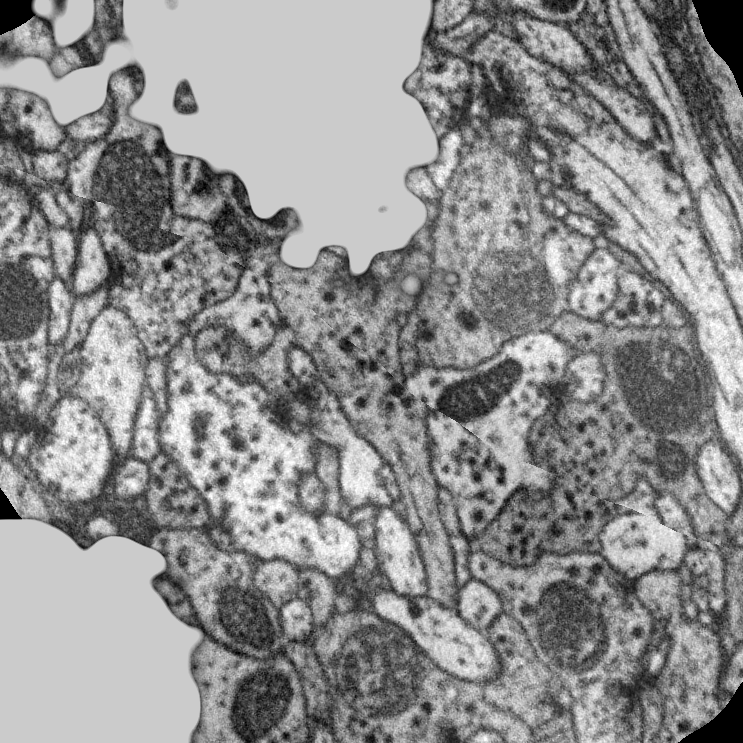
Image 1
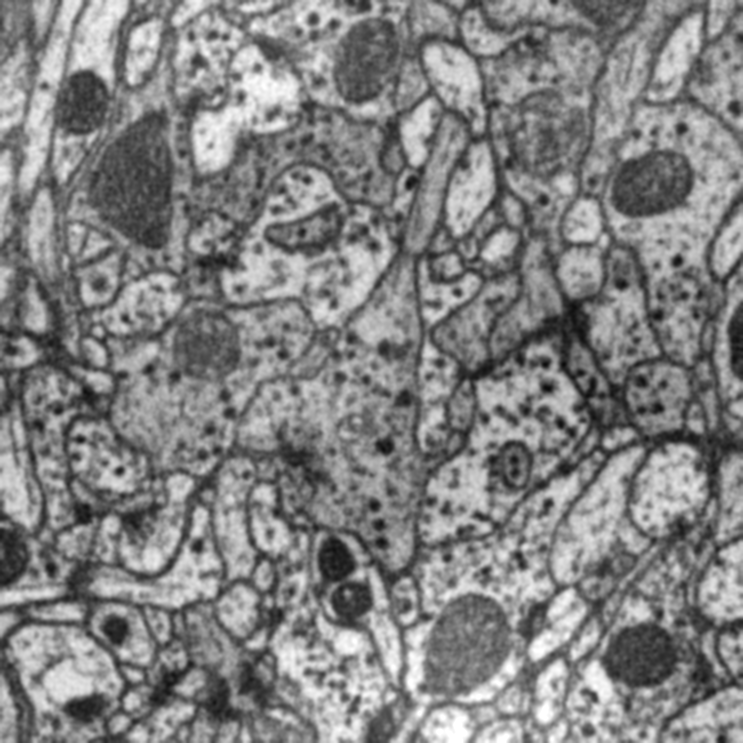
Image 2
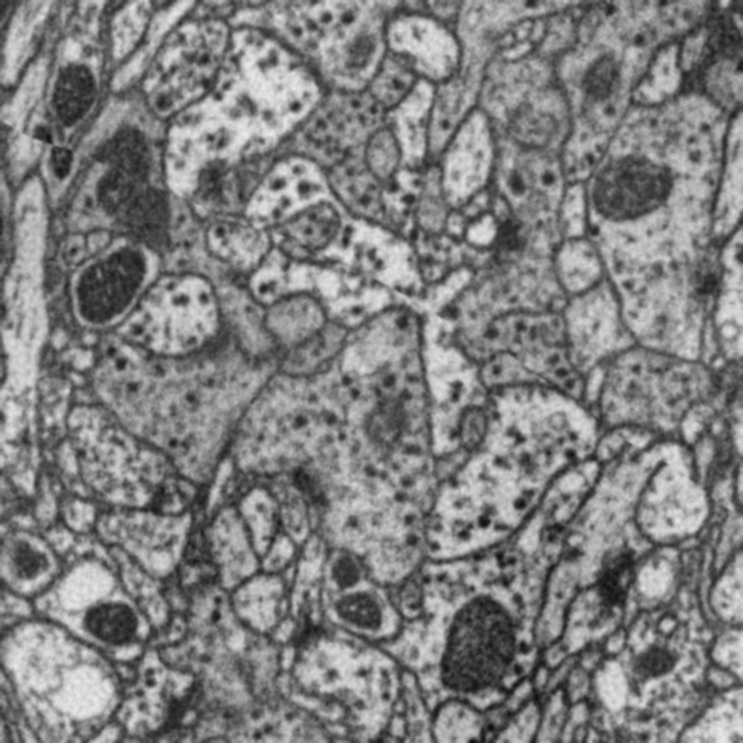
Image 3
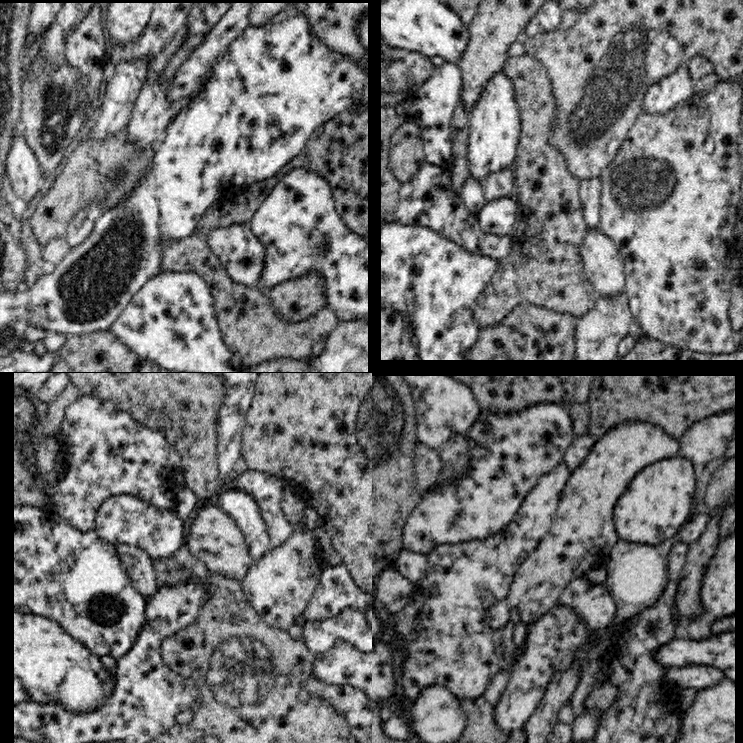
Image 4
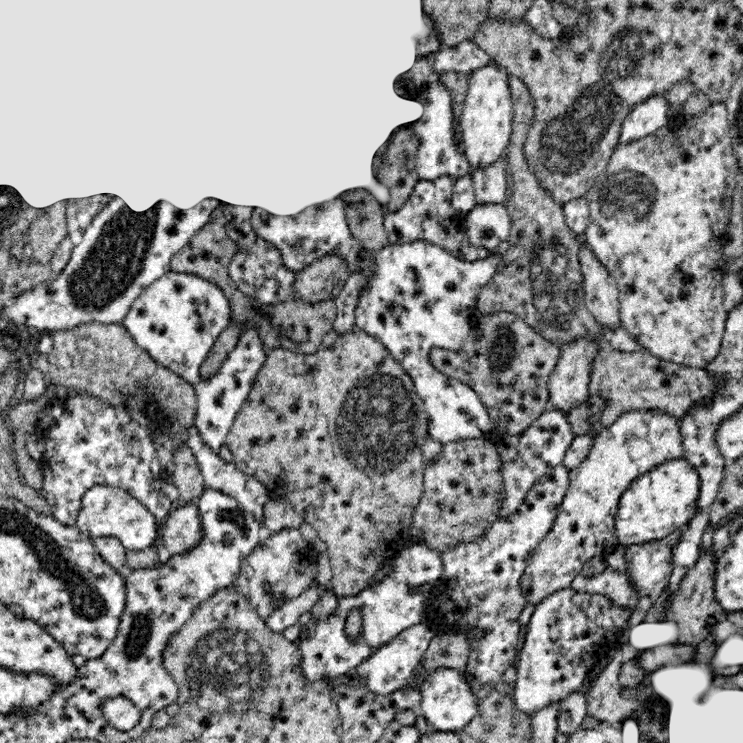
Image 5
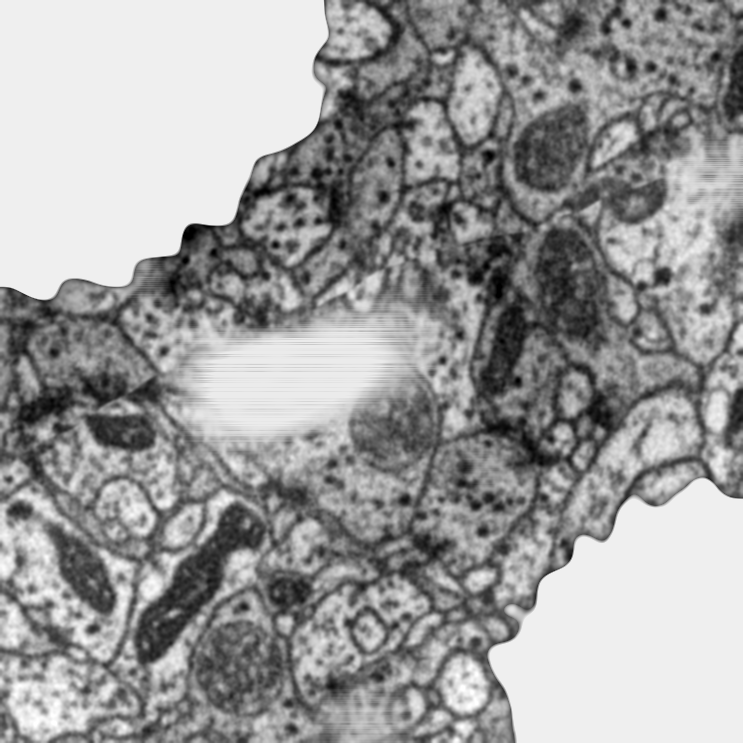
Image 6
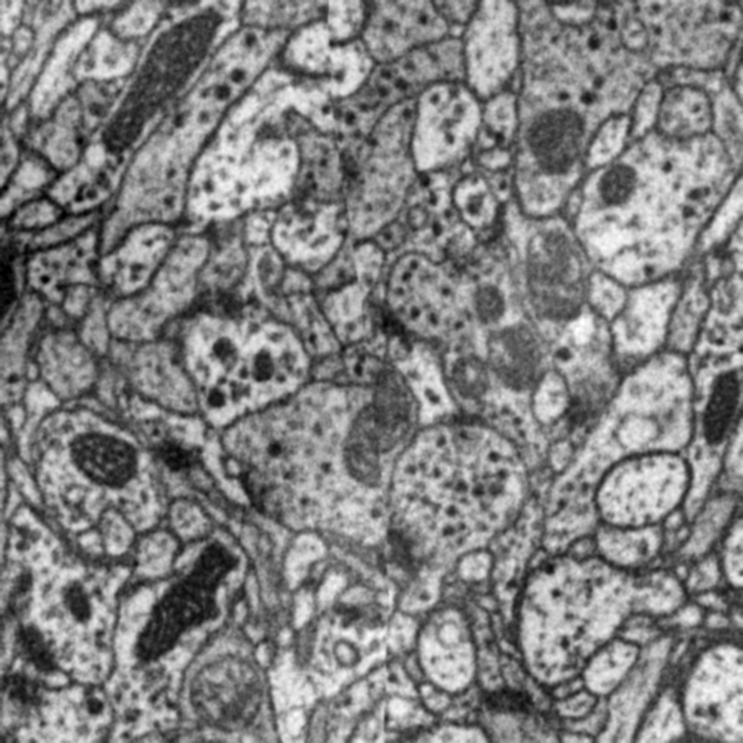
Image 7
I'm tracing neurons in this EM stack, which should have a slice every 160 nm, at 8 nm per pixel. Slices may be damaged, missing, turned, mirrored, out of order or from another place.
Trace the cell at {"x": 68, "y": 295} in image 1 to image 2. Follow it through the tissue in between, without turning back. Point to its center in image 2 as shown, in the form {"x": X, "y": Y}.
{"x": 588, "y": 639}

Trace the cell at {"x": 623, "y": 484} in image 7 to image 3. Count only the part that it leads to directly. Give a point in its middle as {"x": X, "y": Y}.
{"x": 680, "y": 498}

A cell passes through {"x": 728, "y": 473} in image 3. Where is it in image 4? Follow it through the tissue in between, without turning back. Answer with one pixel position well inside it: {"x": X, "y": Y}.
{"x": 688, "y": 606}

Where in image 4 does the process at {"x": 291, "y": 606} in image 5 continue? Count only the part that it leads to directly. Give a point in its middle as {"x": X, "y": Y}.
{"x": 337, "y": 590}

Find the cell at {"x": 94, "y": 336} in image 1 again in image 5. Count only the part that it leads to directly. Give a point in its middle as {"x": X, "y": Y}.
{"x": 638, "y": 441}

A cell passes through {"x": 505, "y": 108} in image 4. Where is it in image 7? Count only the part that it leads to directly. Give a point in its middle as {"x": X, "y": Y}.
{"x": 492, "y": 48}

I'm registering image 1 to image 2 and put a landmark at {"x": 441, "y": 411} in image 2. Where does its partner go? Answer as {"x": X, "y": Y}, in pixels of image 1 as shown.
{"x": 303, "y": 385}

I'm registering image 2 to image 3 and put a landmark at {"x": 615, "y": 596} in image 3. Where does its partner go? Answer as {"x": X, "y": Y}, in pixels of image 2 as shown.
{"x": 605, "y": 591}

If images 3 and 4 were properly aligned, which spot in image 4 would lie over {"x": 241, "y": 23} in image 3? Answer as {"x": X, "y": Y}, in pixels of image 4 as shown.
{"x": 247, "y": 31}

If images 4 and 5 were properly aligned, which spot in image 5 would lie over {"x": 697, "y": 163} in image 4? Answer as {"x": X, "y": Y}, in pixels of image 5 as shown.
{"x": 688, "y": 175}

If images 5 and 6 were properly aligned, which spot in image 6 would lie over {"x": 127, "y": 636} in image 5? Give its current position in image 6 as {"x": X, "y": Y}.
{"x": 142, "y": 631}

